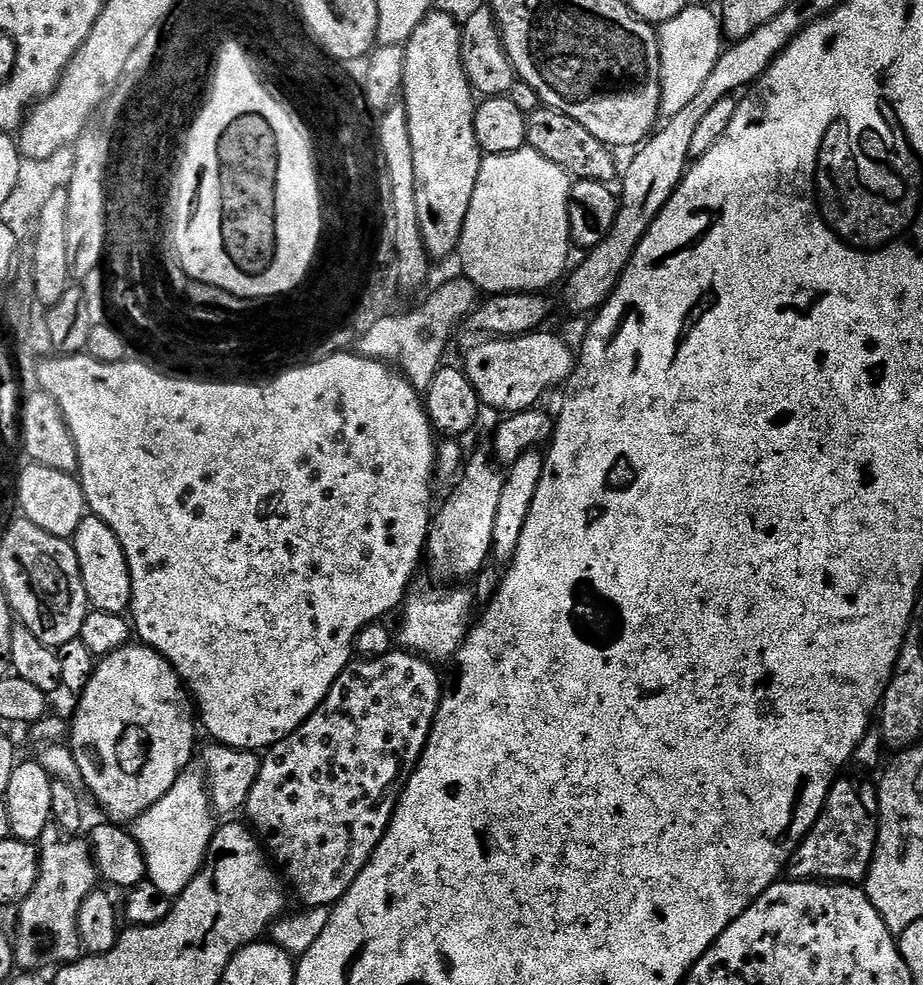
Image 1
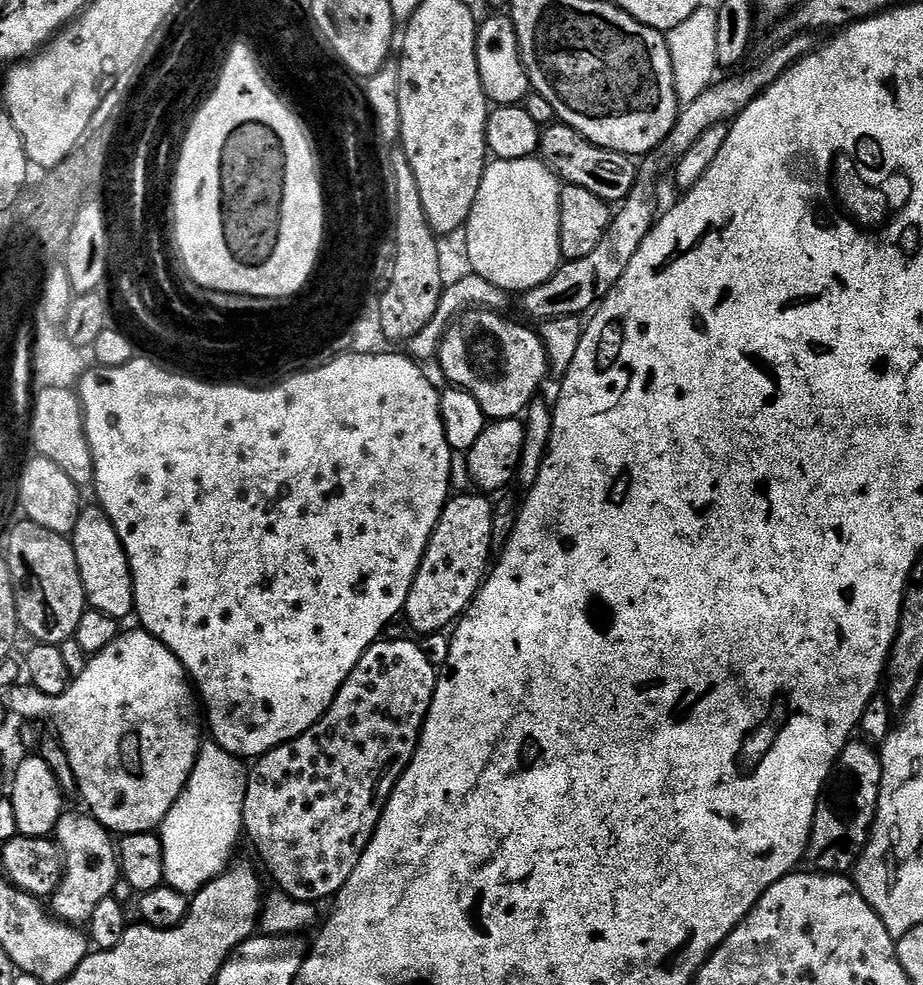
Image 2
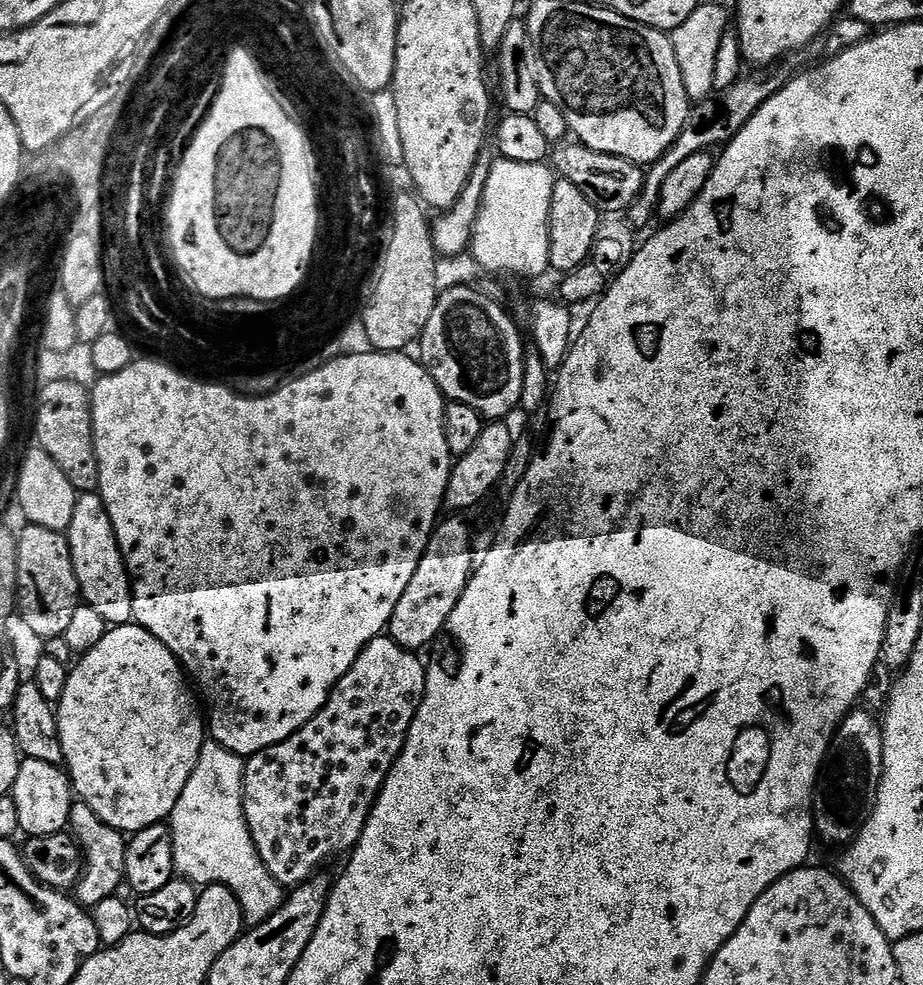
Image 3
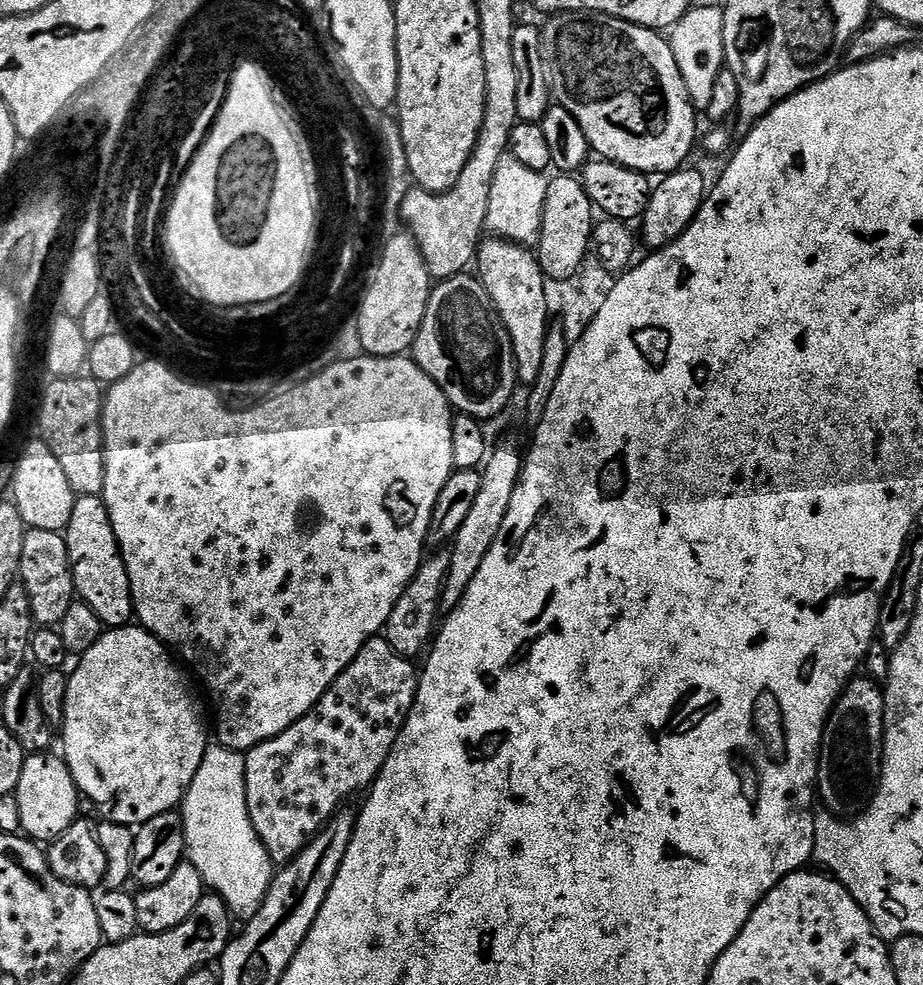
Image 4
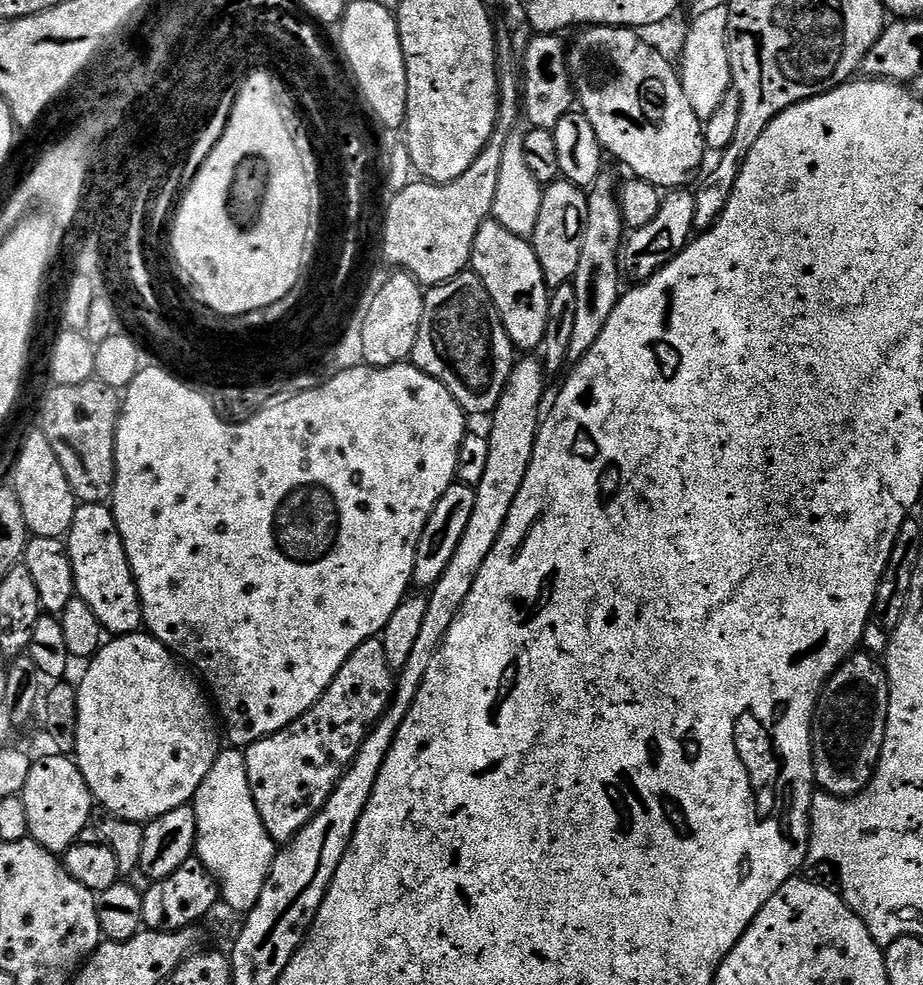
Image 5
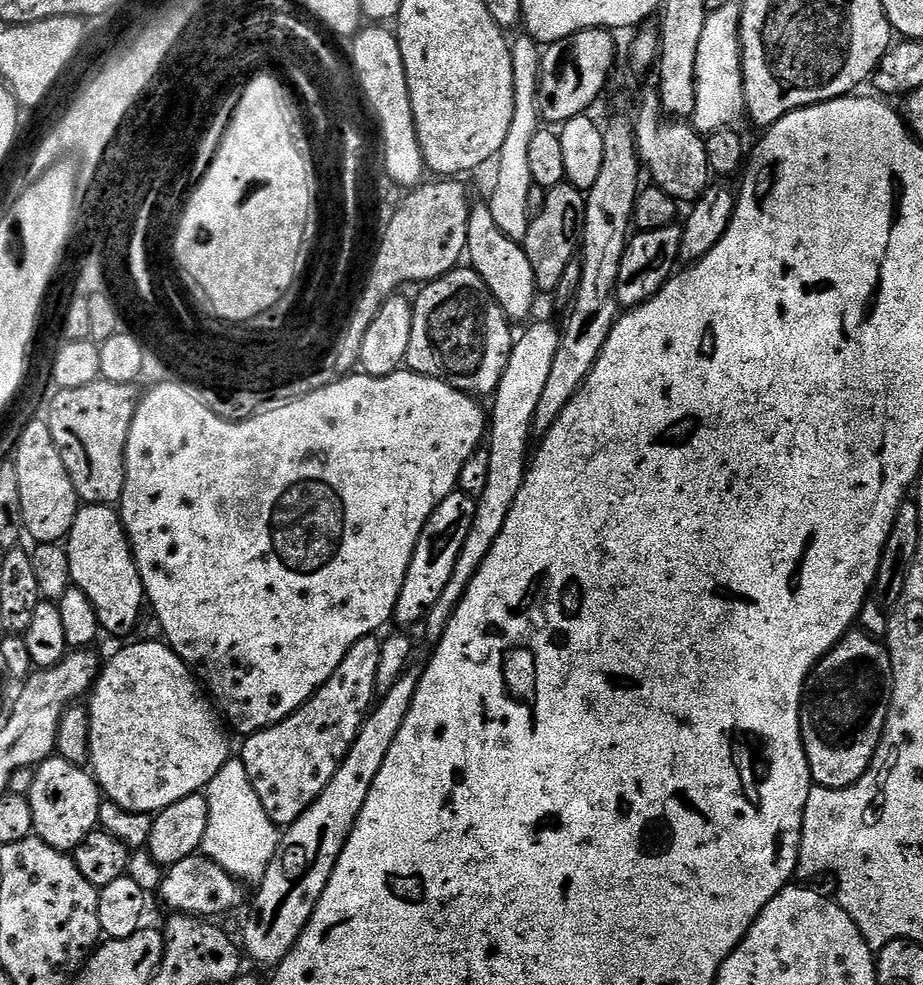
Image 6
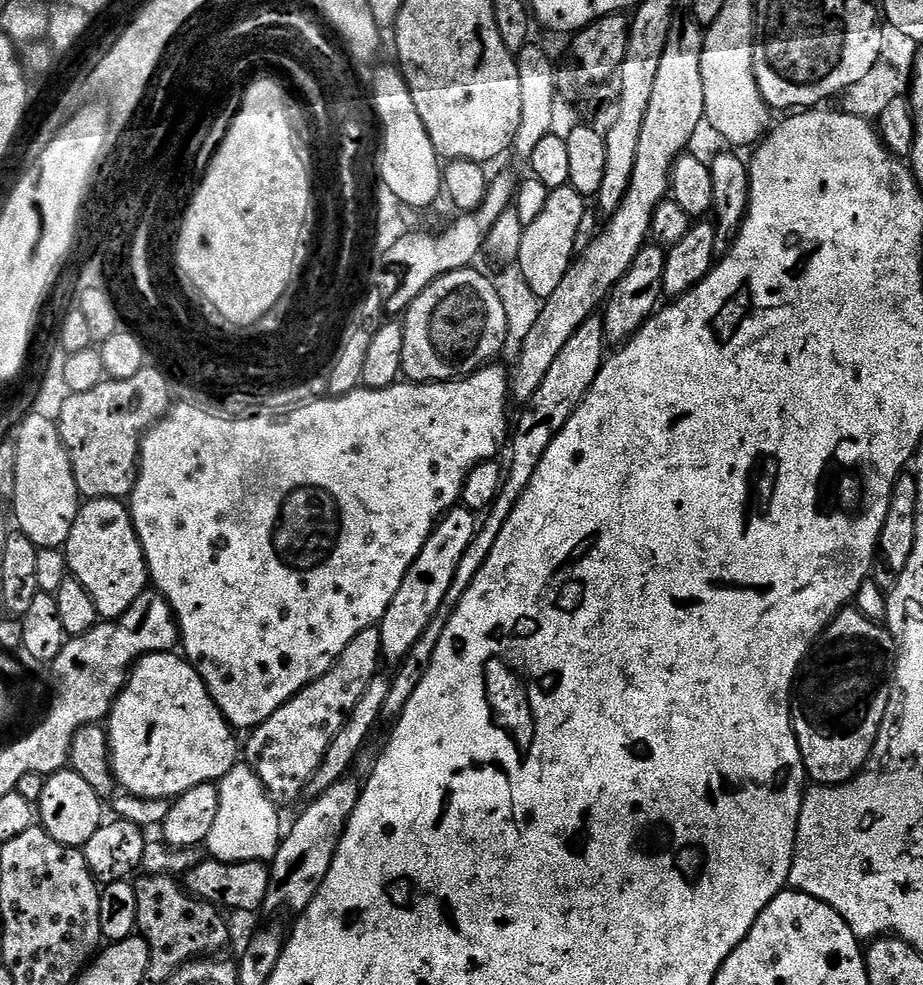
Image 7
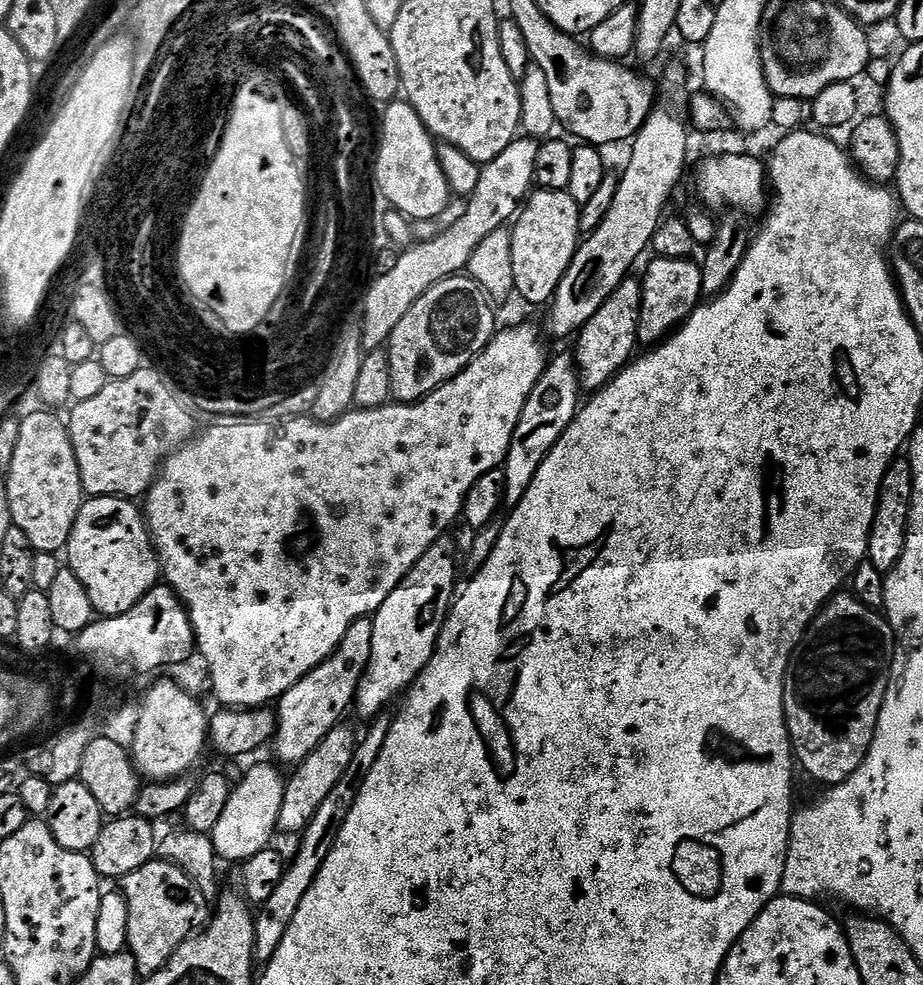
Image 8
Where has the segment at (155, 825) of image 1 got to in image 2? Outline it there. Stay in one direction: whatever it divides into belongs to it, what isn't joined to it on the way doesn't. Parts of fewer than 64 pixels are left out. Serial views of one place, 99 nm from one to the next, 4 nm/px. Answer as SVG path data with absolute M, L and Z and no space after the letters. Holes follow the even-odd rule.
M215 742L201 743L200 753L192 767L190 778L186 782L186 786L182 790L182 794L178 794L178 802L174 802L174 806L170 806L170 814L166 814L166 818L160 824L158 835L160 837L160 846L162 848L162 862L164 863L164 884L167 887L178 890L183 896L189 898L196 895L200 889L204 888L214 878L218 878L223 872L228 871L230 865L233 863L232 855L236 852L236 847L240 844L240 836L242 840L242 833L244 832L244 786L246 783L246 768L237 757L230 755L222 745Z

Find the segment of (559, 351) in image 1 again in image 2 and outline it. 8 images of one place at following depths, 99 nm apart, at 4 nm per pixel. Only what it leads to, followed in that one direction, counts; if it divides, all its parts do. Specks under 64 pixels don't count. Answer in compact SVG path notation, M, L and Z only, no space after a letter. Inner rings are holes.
M483 307L460 313L445 330L438 353L440 368L448 379L447 383L453 388L469 392L478 402L478 406L482 406L489 421L517 419L528 405L537 399L541 384L549 375L547 351L540 340L539 331L531 332L530 329L505 318L505 315L485 310Z

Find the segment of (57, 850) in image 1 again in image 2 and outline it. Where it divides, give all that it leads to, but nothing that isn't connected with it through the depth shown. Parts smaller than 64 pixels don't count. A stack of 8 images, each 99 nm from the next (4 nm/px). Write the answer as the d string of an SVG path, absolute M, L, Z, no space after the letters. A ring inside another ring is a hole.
M65 810L58 818L54 839L64 855L64 873L56 893L50 898L50 912L57 920L73 926L87 925L102 898L113 895L122 880L118 844L113 833L87 811Z

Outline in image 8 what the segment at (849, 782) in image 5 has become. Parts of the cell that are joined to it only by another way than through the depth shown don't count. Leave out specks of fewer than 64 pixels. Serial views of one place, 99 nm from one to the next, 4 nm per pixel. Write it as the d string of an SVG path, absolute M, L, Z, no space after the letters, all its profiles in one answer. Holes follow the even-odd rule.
M837 594L824 605L804 631L800 645L792 653L788 673L784 675L784 717L797 765L800 764L823 786L846 782L866 758L874 742L878 714L892 680L894 661L898 656L896 634L877 609L868 608L854 594Z

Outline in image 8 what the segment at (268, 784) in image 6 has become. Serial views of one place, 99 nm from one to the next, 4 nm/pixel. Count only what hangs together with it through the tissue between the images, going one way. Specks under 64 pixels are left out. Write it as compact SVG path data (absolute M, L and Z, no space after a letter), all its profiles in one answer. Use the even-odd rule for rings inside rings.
M371 619L354 622L326 662L322 662L306 678L302 678L278 701L278 727L270 741L270 749L284 764L297 766L309 756L345 719L344 716L356 703L356 692L360 689L362 678L370 666L370 656L374 646L374 626Z

